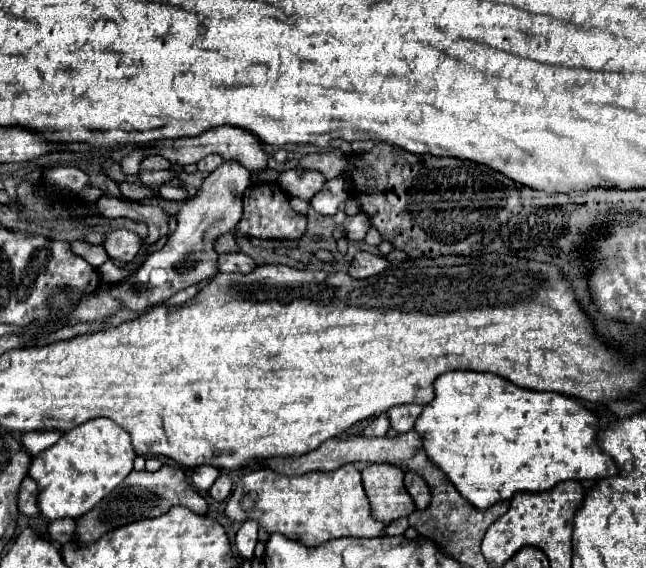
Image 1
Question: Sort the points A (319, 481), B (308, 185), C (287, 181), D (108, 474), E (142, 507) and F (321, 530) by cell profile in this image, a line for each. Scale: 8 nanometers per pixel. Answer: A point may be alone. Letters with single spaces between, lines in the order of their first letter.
A F
B C
D
E

